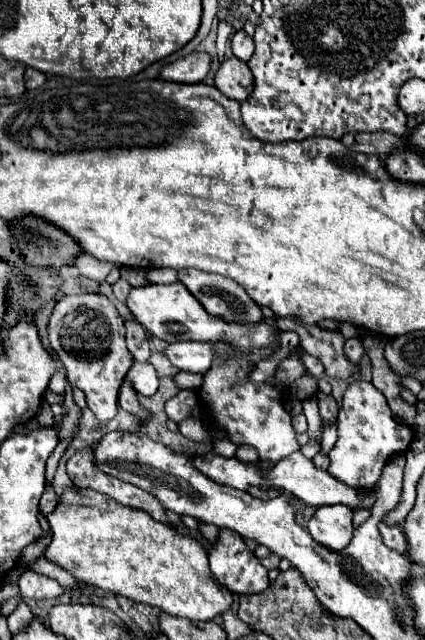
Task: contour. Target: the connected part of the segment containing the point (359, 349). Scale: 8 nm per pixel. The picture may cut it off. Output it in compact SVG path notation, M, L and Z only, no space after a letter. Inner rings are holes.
M351 338L347 340L345 344L345 352L347 352L347 358L351 362L359 362L363 356L365 356L365 348L363 348L363 342L359 338Z

